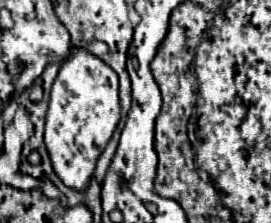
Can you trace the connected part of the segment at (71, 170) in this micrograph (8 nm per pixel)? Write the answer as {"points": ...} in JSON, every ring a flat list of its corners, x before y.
{"points":[[78,50,70,60,62,62,60,66,60,72,50,90,48,114,45,117,44,143,56,176,66,186,76,190,84,190,88,186,96,160,106,148,112,132,116,130,118,120,120,102,116,72,102,60,94,60,94,56,90,56,88,52]]}

